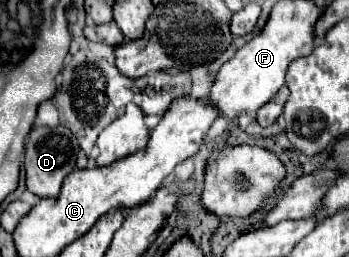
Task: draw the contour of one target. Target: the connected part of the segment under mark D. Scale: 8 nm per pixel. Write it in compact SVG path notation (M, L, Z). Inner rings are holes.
M33 126L27 142L25 142L25 184L27 190L37 194L39 198L51 198L57 196L61 190L63 178L75 170L75 154L79 150L77 138L71 134L71 130L63 126L47 128L47 126Z

